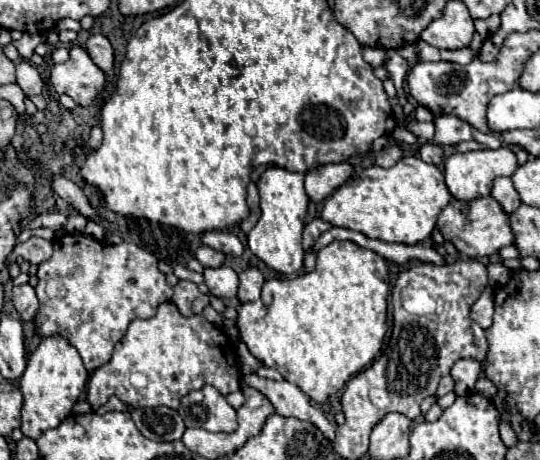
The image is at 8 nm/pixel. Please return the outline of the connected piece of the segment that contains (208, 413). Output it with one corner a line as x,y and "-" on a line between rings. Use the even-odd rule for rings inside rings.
213,386
189,392
177,410
187,428
203,428
209,432
235,432
235,408

